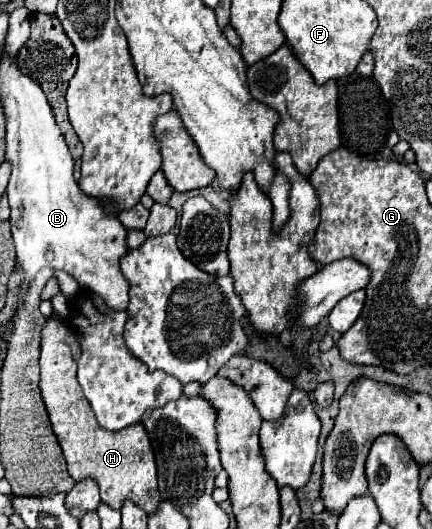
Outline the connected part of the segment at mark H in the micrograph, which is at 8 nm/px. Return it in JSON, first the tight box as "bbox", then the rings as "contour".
{"bbox":[39,317,161,513],"contour":[[[49,317],[45,331],[41,331],[41,357],[39,357],[39,391],[49,413],[51,427],[59,439],[63,455],[67,459],[69,475],[75,481],[93,477],[101,489],[101,501],[113,509],[121,509],[127,499],[137,503],[143,511],[153,513],[161,501],[157,489],[155,457],[149,449],[149,437],[145,427],[129,425],[121,431],[107,431],[97,425],[91,405],[87,403],[81,385],[77,381],[77,359],[81,355],[77,335],[55,317]]]}

